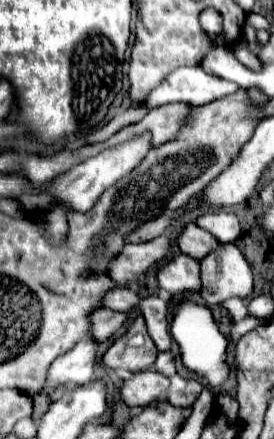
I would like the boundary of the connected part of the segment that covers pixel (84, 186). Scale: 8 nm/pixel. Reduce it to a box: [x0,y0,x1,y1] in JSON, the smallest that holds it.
[50,131,150,211]

